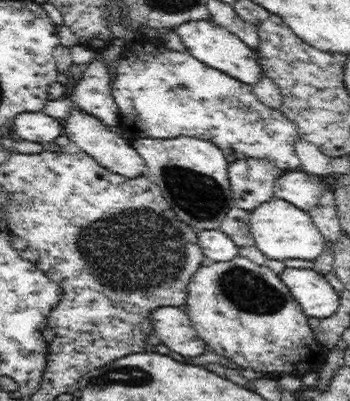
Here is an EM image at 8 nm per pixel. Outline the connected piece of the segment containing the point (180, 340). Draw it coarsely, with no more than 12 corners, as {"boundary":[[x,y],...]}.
{"boundary":[[159,307],[149,318],[161,343],[184,357],[206,353],[186,309]]}

